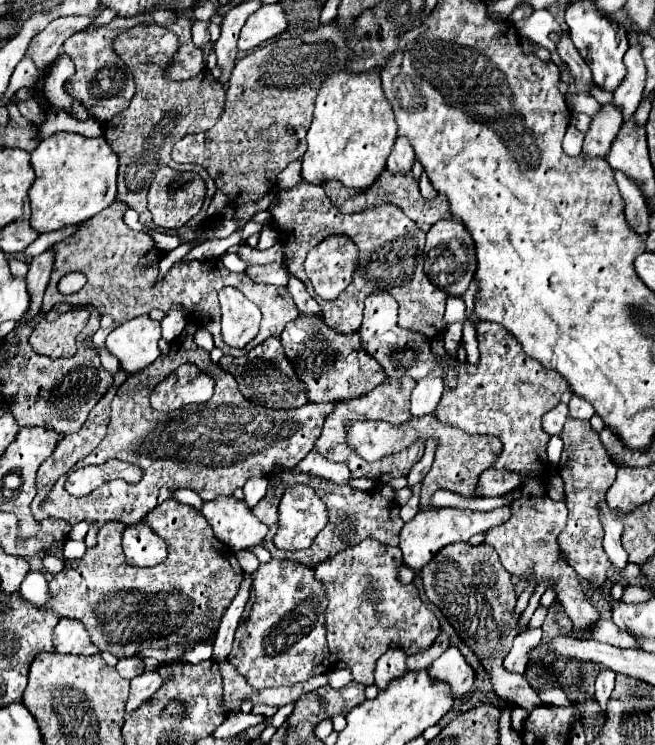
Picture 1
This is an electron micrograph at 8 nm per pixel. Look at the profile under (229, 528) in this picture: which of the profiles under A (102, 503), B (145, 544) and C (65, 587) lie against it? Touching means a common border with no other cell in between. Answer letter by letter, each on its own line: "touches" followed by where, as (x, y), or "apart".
A: touches (217, 497)
B: apart
C: touches (214, 532)

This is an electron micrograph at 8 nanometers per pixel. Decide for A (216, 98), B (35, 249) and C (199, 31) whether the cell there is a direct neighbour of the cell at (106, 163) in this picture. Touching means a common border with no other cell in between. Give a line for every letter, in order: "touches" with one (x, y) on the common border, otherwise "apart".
A: touches (118, 161)
B: touches (59, 229)
C: apart

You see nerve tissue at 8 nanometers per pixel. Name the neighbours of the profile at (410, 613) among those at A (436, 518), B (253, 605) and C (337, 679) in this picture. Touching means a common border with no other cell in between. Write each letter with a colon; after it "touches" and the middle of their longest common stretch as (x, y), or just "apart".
A: touches (401, 554)
B: touches (325, 613)
C: touches (345, 668)

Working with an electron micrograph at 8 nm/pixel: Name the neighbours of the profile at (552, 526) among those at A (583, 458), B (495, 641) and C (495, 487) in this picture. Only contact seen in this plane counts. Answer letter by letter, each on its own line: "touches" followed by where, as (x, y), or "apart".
A: touches (558, 542)
B: touches (500, 560)
C: touches (509, 472)

